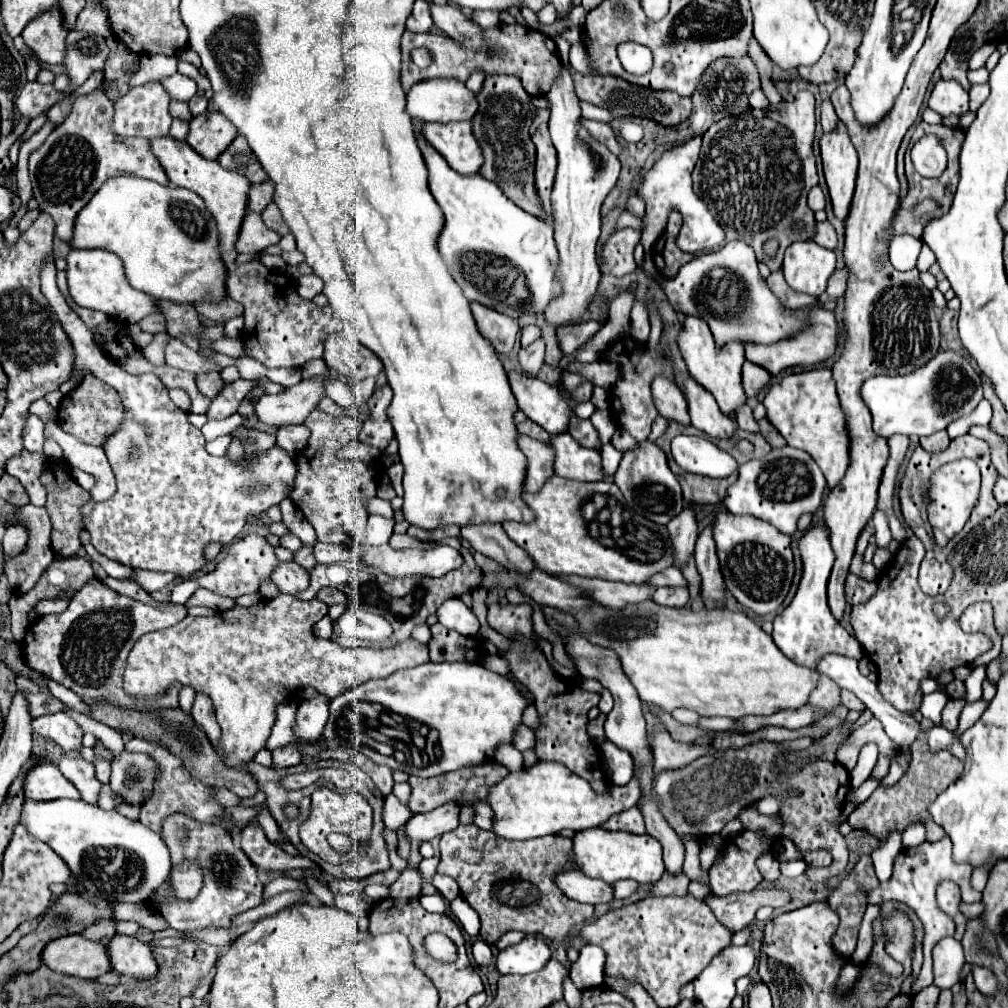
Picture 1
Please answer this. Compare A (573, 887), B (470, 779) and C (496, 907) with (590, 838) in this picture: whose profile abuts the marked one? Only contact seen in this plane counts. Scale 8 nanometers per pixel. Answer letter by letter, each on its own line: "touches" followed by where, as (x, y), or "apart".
A: touches (595, 878)
B: apart
C: touches (573, 856)

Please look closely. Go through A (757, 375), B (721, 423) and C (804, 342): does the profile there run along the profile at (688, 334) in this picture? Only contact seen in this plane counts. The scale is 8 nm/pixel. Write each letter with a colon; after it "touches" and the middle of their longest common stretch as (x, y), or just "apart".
A: touches (741, 380)
B: touches (711, 395)
C: touches (744, 353)

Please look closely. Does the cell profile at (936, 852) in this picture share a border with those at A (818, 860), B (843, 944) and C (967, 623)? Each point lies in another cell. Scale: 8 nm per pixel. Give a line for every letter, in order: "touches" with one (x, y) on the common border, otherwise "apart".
A: apart
B: touches (872, 890)
C: apart

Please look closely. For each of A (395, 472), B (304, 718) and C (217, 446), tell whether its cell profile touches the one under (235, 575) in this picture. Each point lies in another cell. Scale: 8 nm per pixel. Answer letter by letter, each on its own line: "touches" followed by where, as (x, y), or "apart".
A: apart
B: apart
C: apart

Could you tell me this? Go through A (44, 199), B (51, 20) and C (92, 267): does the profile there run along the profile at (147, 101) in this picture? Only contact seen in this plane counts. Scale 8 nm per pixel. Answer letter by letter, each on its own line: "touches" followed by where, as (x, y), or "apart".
A: touches (118, 136)
B: apart
C: apart

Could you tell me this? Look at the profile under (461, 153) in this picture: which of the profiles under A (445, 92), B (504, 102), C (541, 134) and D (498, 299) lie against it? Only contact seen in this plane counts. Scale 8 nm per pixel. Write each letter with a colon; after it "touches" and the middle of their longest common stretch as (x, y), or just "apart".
A: touches (447, 122)
B: touches (479, 145)
C: apart
D: touches (443, 155)

